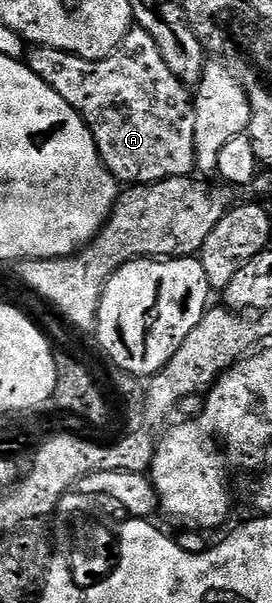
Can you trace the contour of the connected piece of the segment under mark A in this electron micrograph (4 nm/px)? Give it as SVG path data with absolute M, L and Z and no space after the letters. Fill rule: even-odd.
M149 44L142 45L133 53L130 49L119 47L114 52L109 53L104 59L99 61L79 61L77 59L62 59L58 66L55 67L50 62L51 54L41 47L31 48L30 62L28 68L35 77L41 77L46 82L47 86L53 92L58 94L58 99L61 104L77 111L79 117L85 123L86 128L89 129L92 138L92 145L98 148L98 153L102 156L102 161L106 164L106 169L118 181L126 181L127 186L133 187L135 185L154 185L158 181L167 181L173 177L190 177L196 169L196 162L194 159L194 122L191 114L188 112L188 97L186 101L186 93L183 82L175 77L174 72L166 66L166 60L162 57L162 52L156 47L151 47Z

